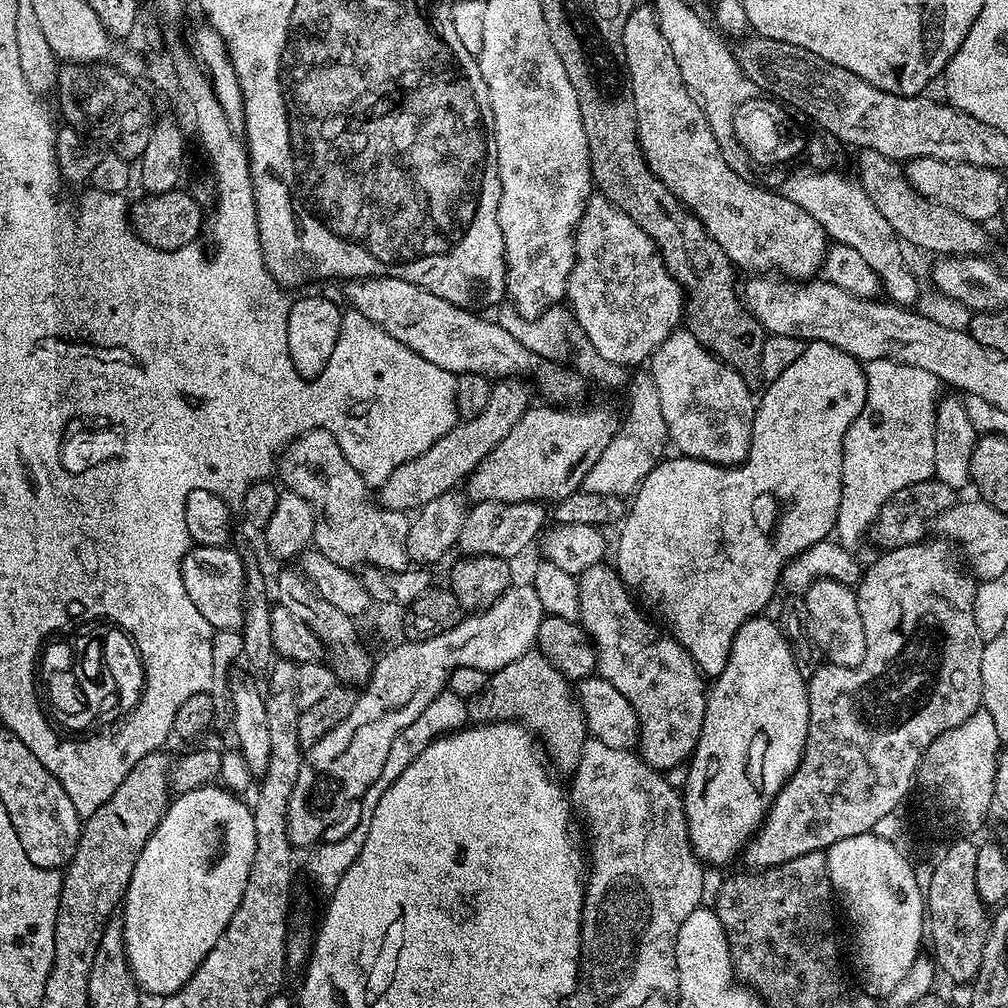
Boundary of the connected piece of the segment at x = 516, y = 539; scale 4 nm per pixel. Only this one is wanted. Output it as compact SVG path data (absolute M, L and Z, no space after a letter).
M482 502L468 509L460 535L459 551L464 556L497 556L511 561L520 556L545 531L545 505L540 502Z

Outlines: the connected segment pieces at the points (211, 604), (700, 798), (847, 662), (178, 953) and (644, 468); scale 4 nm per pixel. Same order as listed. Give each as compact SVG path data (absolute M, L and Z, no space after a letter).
M193 546L189 548L182 564L180 583L186 586L190 602L198 606L198 614L210 622L213 630L234 633L244 624L244 579L246 560L232 546Z
M761 614L752 617L740 627L738 634L732 639L732 649L728 655L726 666L722 674L711 681L708 690L708 705L702 722L702 734L698 738L698 746L692 751L690 763L687 765L688 777L682 789L684 798L684 813L688 823L688 833L694 854L705 865L728 864L732 859L739 857L747 848L749 840L755 836L768 810L768 805L782 790L782 786L794 774L798 762L804 753L806 746L806 734L808 733L808 719L810 718L810 706L808 705L808 686L806 677L798 670L794 662L794 654L788 645L788 639L780 630L780 625L775 619L767 620L767 615Z
M816 580L803 597L812 623L812 641L823 659L847 668L859 666L866 654L866 630L862 630L862 614L858 614L855 591L837 580Z
M223 786L195 788L171 801L154 834L146 842L128 893L122 901L124 945L132 976L145 993L155 998L174 994L198 970L202 958L214 950L214 942L222 938L222 930L230 926L234 910L242 902L246 878L250 878L250 862L254 862L254 818L251 807L239 795Z
M635 369L628 394L630 404L628 414L621 421L621 428L611 440L610 445L602 452L589 474L584 479L583 491L596 495L616 495L627 497L639 487L646 474L659 463L663 450L668 446L668 427L662 416L658 386L654 383L651 369Z

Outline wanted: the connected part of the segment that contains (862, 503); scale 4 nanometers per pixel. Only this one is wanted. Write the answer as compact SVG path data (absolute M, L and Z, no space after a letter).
M869 360L863 369L868 379L866 402L862 414L846 430L842 498L834 529L835 539L849 550L856 550L866 540L882 506L893 494L914 482L933 479L936 405L942 389L934 374L893 360Z

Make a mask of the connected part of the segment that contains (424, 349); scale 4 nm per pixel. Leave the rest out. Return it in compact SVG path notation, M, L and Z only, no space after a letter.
M374 276L366 280L350 280L343 285L344 296L361 312L365 317L363 318L367 323L377 324L377 326L385 332L390 338L394 338L400 344L405 344L408 349L414 354L418 354L422 358L426 358L426 362L434 362L434 366L442 366L442 370L453 373L456 376L461 376L462 374L482 374L487 380L493 382L497 380L506 380L509 378L529 378L528 376L533 376L536 379L536 388L545 396L547 403L552 406L568 406L573 402L580 402L585 399L584 396L584 384L586 384L585 377L581 376L579 371L575 367L569 366L569 368L563 368L559 364L559 359L549 358L547 355L541 354L539 351L533 350L529 345L524 344L518 338L514 338L514 334L507 328L503 323L497 322L495 324L492 320L483 320L483 315L477 314L475 311L469 310L467 308L460 308L454 302L446 302L446 298L438 298L438 294L430 294L430 290L426 290L422 286L417 284L411 284L405 280L399 280L393 276Z

